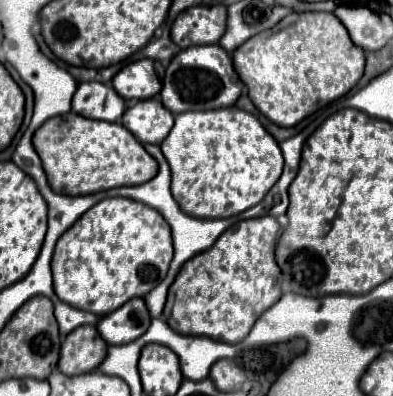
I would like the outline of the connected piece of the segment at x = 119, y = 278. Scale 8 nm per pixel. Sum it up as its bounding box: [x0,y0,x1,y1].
[52,197,172,315]

